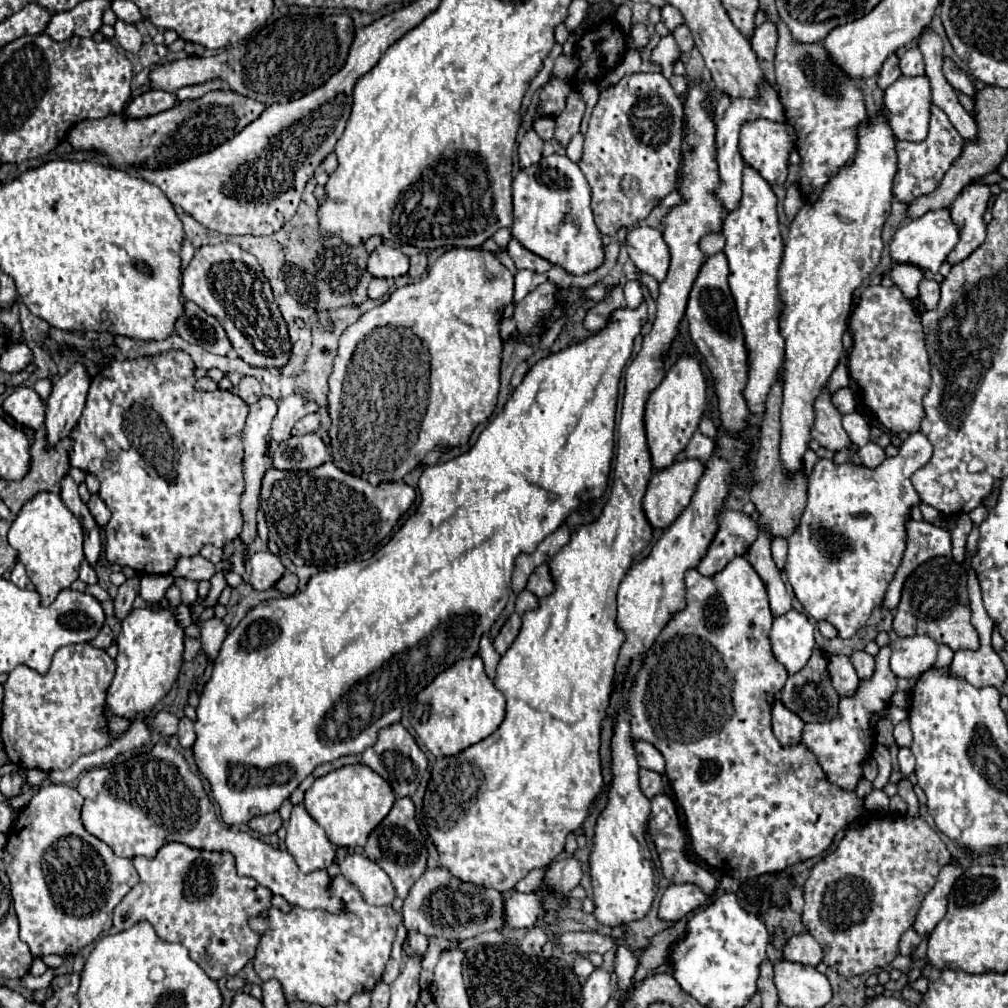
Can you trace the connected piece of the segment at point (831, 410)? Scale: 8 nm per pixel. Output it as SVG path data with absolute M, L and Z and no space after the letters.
M826 387L822 389L822 395L816 399L816 423L812 429L812 437L822 447L834 453L846 449L852 443L842 427L842 415L832 405L830 393L826 391Z

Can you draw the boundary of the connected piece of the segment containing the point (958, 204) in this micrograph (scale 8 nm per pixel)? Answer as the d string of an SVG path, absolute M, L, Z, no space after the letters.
M970 183L964 187L960 197L952 203L952 221L958 227L960 241L950 251L948 263L956 265L974 253L986 239L986 223L982 219L990 199L990 189L986 185Z

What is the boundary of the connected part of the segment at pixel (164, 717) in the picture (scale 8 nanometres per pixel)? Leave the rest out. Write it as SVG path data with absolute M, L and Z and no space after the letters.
M158 711L154 717L154 727L164 735L170 737L178 731L178 717L170 711Z

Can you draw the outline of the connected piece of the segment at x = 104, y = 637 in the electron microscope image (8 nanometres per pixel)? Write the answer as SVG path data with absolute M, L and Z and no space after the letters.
M104 625L104 627L98 631L98 635L90 641L90 645L92 645L92 647L98 647L98 649L108 649L108 647L112 645L112 631L110 631L110 627Z

